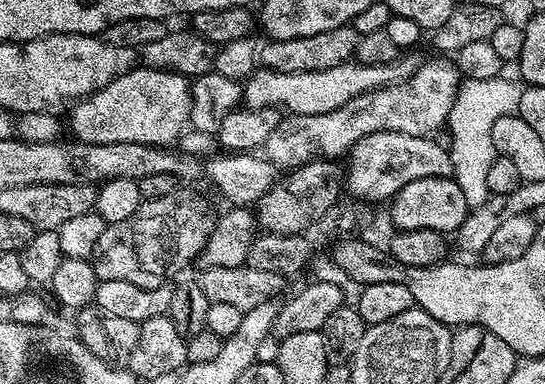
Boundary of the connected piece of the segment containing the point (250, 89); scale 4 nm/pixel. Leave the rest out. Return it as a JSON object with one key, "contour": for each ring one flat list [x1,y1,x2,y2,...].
{"contour":[[347,62,340,66,334,66,328,70,316,72,278,72,275,68,259,67,249,76,244,84,244,104,247,109,277,108,296,116,315,116,316,114,328,114,344,102,352,98,362,96,366,92,375,92,378,88,385,88,390,84,397,84,403,78,409,77,412,72,411,66,395,62,393,64,359,64]]}

